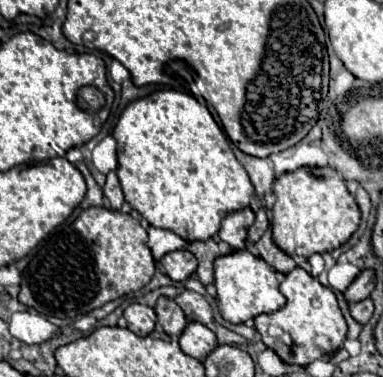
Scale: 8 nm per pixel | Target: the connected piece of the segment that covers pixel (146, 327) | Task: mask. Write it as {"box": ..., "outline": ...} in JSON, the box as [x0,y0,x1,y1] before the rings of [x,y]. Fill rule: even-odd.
{"box":[123,304,155,336],"outline":[[[129,304],[123,312],[127,320],[127,328],[137,336],[147,336],[155,328],[155,310],[143,304]]]}

